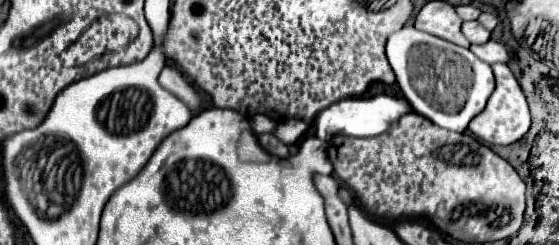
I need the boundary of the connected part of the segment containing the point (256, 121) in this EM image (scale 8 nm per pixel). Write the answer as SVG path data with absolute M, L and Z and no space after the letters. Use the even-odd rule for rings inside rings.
M255 115L251 117L251 129L255 135L261 135L261 133L273 133L275 131L276 121L269 119L267 115Z

